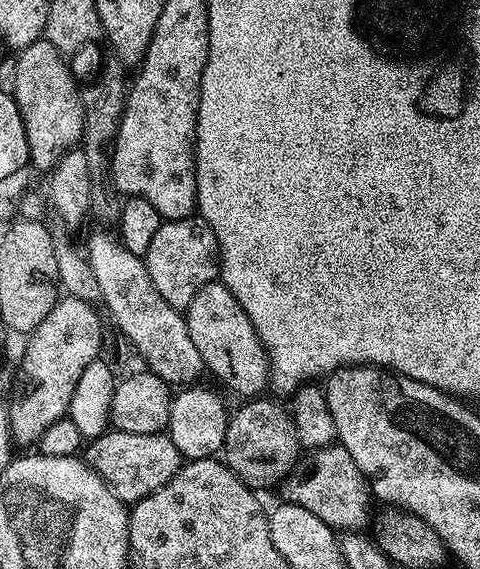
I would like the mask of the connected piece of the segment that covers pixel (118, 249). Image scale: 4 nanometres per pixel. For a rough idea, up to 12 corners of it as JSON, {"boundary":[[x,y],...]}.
{"boundary":[[94,235],[86,258],[121,333],[172,387],[205,372],[141,256]]}

